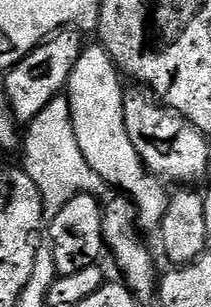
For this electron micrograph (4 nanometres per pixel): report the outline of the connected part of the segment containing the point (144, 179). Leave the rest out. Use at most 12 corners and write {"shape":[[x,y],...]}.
{"shape":[[86,44],[65,96],[87,165],[156,232],[166,186],[131,143],[123,77]]}

